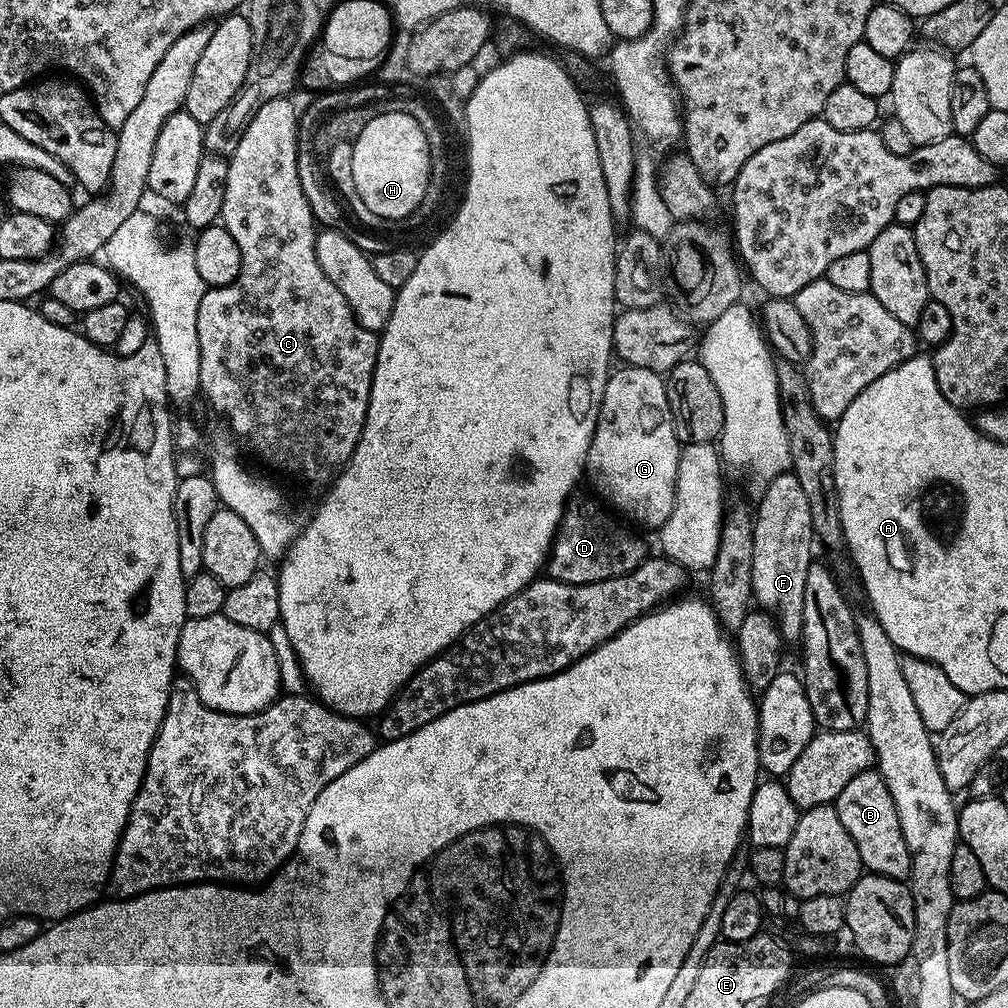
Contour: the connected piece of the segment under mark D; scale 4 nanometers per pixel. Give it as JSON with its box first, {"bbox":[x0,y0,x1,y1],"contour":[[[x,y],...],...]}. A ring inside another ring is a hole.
{"bbox":[546,495,646,584],"contour":[[[573,495],[564,506],[560,528],[546,561],[547,575],[567,584],[589,584],[637,568],[646,559],[646,552],[643,542],[631,532],[633,529],[619,519],[611,520],[609,509],[599,499],[580,495]]]}

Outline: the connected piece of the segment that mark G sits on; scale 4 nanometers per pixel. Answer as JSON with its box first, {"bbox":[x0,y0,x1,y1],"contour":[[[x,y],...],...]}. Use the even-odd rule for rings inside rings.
{"bbox":[584,366,681,530],"contour":[[[620,366],[617,372],[615,369],[609,375],[606,390],[602,394],[598,422],[590,442],[588,460],[584,464],[586,480],[592,483],[591,491],[605,505],[613,509],[616,507],[621,512],[619,513],[621,517],[629,516],[624,518],[633,525],[641,524],[644,528],[658,530],[666,522],[666,518],[670,518],[670,510],[674,510],[681,447],[680,441],[676,439],[674,422],[666,398],[665,377],[661,373],[651,372],[645,368]]]}

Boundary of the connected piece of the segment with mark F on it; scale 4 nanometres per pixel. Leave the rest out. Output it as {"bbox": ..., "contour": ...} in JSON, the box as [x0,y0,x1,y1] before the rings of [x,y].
{"bbox":[753,471,814,642],"contour":[[[786,471],[763,485],[760,505],[754,508],[754,582],[753,601],[776,619],[780,637],[792,642],[805,635],[806,574],[814,562],[810,501],[798,478]]]}

